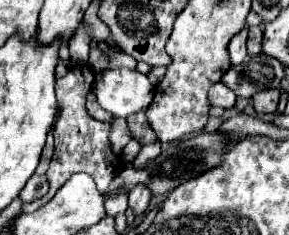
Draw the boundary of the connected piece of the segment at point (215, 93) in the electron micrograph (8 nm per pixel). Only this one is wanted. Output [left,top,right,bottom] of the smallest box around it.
[208,83,236,109]

